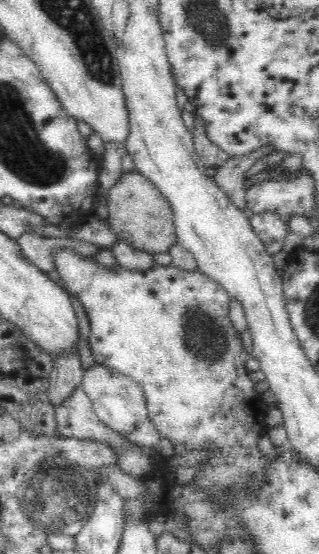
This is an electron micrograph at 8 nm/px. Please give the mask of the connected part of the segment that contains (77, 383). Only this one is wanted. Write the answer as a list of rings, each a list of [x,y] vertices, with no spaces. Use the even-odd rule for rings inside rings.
[[[79,353],[58,354],[50,375],[49,402],[54,407],[64,403],[82,386],[83,367]]]

